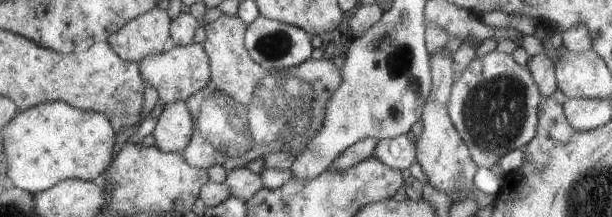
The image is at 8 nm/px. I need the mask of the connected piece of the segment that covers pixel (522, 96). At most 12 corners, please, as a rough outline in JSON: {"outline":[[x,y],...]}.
{"outline":[[495,49],[456,76],[447,105],[491,168],[536,137],[528,66]]}

